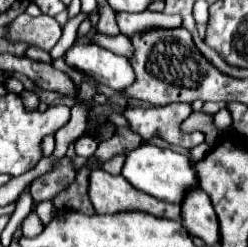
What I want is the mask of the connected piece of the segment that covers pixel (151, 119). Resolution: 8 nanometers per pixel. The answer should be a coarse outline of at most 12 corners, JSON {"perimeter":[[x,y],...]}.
{"perimeter":[[189,104],[119,110],[143,140],[159,134],[169,144],[193,148],[203,132],[183,134]]}

